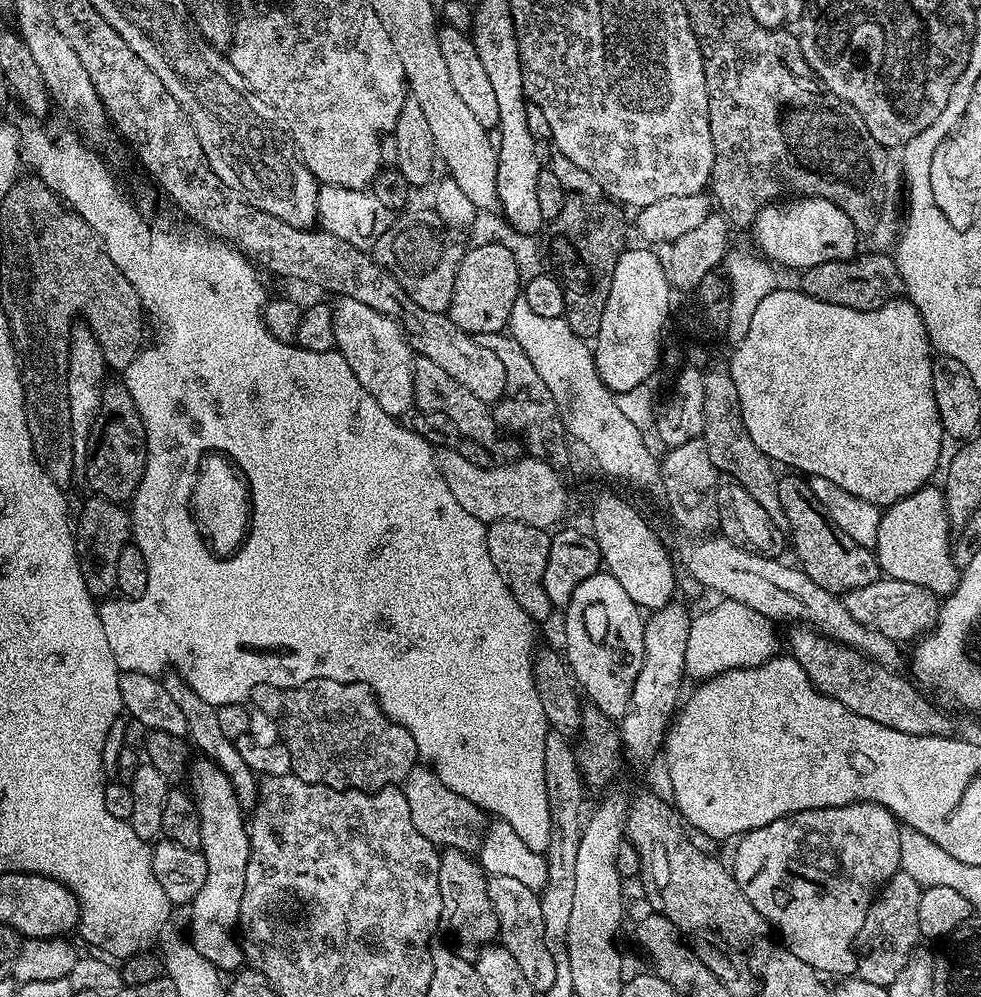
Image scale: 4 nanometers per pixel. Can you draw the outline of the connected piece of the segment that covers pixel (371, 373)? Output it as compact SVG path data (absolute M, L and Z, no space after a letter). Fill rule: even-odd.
M345 296L339 297L332 304L332 317L334 318L334 338L336 339L335 351L340 352L342 358L346 358L350 370L354 370L354 378L358 378L358 382L362 386L366 386L369 400L381 408L384 415L403 417L404 413L409 412L414 406L414 374L412 373L414 353L405 340L400 325L389 316L378 314L378 310L370 310L370 306L365 306L363 302Z

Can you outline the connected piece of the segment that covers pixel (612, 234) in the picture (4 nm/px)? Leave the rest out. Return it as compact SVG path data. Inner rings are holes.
M568 194L564 197L562 210L553 220L547 221L543 229L544 256L548 259L551 275L562 286L564 299L564 321L586 342L598 334L602 326L602 310L606 310L606 298L610 298L610 282L614 282L614 266L618 266L618 258L624 252L624 220L620 217L621 209L611 199L595 196L578 196Z

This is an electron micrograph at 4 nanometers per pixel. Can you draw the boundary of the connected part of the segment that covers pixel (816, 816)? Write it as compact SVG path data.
M871 800L833 808L802 810L766 826L758 826L758 830L753 832L743 833L738 840L740 845L730 859L730 871L742 894L754 902L754 910L768 920L784 947L798 954L802 962L821 974L833 972L840 976L836 978L848 978L856 972L854 945L876 893L893 874L901 871L898 842L901 827L890 810Z

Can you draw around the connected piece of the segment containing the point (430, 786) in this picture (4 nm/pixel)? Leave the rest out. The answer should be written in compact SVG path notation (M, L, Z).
M423 762L417 763L410 774L406 774L402 787L410 806L410 818L422 838L426 838L440 850L453 848L469 854L479 853L486 827L484 809L470 802L470 798L464 798L450 790L434 768Z

